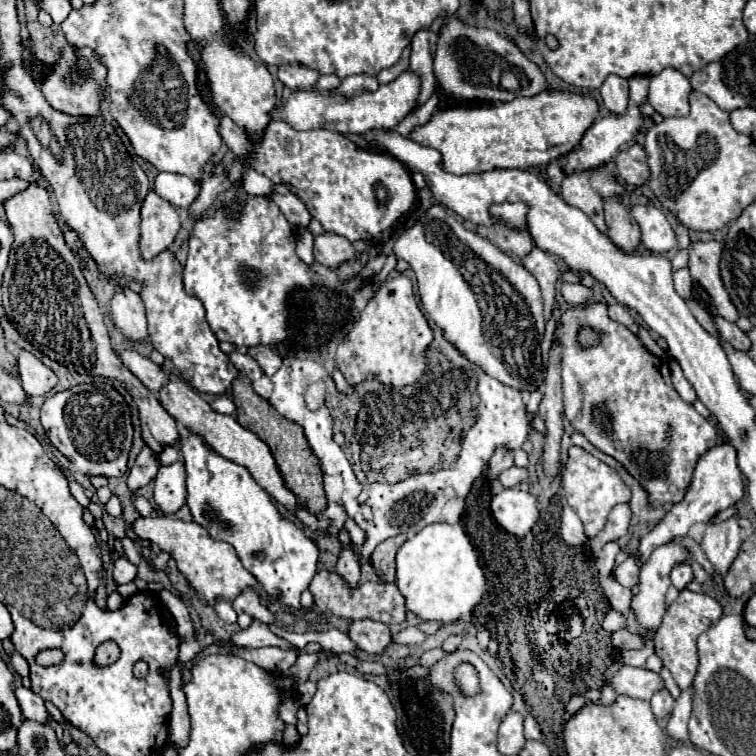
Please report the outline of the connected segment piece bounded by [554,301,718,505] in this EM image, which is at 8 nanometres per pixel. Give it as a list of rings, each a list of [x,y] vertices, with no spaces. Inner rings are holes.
[[[588,301],[584,305],[568,307],[556,329],[554,343],[560,343],[560,371],[564,391],[564,415],[572,427],[582,433],[596,449],[618,459],[628,473],[632,473],[640,485],[650,493],[650,503],[676,503],[682,501],[698,459],[716,445],[718,431],[704,419],[692,405],[684,403],[670,381],[670,367],[666,359],[650,353],[642,341],[622,323],[608,317],[608,305],[600,301]],[[590,327],[600,333],[600,341],[590,347],[578,343],[580,329]]]

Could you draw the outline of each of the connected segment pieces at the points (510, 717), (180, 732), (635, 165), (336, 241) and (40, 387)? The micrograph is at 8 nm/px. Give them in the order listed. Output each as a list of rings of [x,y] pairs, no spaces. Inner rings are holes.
[[[510,711],[498,729],[498,749],[504,755],[518,755],[524,747],[524,717],[516,711]]]
[[[178,667],[172,669],[170,679],[172,679],[170,691],[172,691],[172,701],[174,701],[174,709],[170,715],[170,739],[174,739],[178,747],[186,747],[188,735],[190,735],[190,715],[188,715],[186,697],[182,691],[182,673]]]
[[[634,143],[630,145],[626,151],[620,151],[614,159],[612,159],[614,167],[616,167],[616,177],[622,179],[628,185],[640,187],[648,181],[650,173],[648,173],[648,163],[646,163],[646,153],[644,147]]]
[[[324,233],[314,239],[314,259],[324,267],[338,269],[342,263],[352,261],[354,257],[356,257],[356,249],[352,241],[348,241],[346,237]]]
[[[24,349],[20,351],[18,357],[18,369],[22,387],[28,395],[46,395],[58,383],[56,373],[50,367],[46,367],[38,357],[34,357]]]

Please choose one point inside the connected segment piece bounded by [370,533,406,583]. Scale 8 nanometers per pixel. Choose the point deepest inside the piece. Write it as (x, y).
(384, 557)

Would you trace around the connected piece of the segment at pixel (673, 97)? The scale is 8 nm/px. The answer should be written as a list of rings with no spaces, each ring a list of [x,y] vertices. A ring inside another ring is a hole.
[[[666,67],[662,73],[650,77],[650,91],[648,103],[662,115],[662,117],[676,117],[688,115],[688,95],[692,93],[692,85],[688,77],[684,77],[678,69]]]

